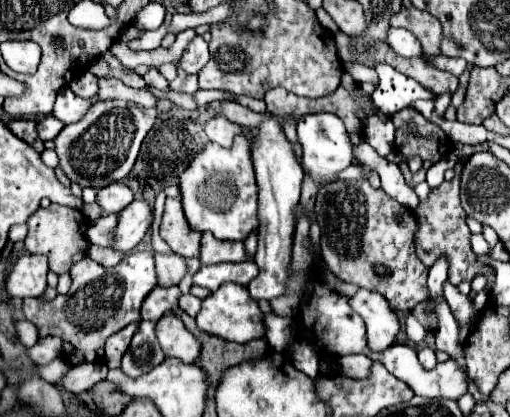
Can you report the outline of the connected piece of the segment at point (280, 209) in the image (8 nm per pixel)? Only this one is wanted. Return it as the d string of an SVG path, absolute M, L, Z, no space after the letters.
M266 118L256 126L258 134L250 144L252 164L258 182L258 252L254 262L258 264L260 274L248 284L250 296L254 300L272 300L284 296L288 290L288 268L292 262L292 236L294 236L294 208L300 200L300 184L304 178L304 170L296 160L294 148L288 142L282 126L274 118Z

